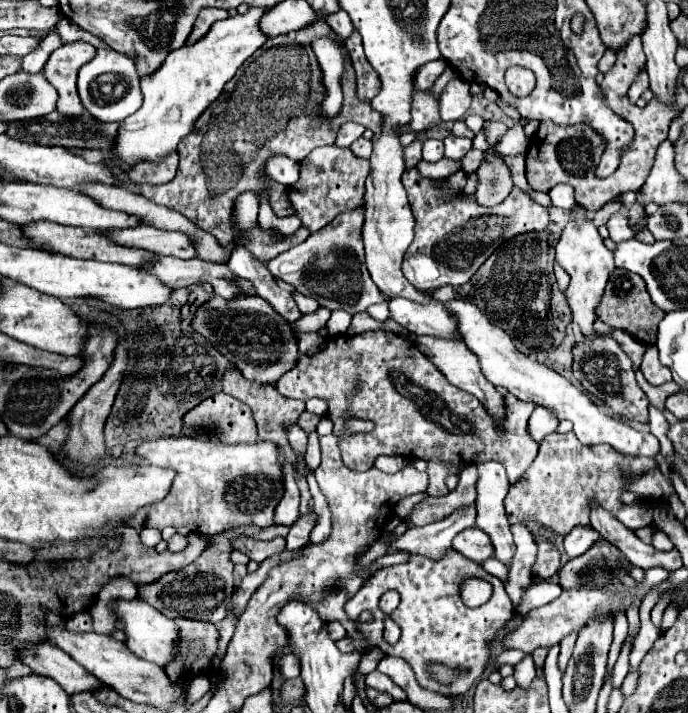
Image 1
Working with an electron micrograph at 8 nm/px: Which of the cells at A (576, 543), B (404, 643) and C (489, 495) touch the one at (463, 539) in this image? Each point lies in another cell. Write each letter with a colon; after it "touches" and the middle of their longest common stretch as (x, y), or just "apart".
A: apart
B: touches (465, 555)
C: touches (488, 538)

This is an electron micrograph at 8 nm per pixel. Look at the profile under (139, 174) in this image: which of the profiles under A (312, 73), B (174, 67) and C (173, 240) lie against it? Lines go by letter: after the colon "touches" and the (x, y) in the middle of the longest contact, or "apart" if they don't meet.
A: touches (168, 181)
B: touches (156, 161)
C: apart

